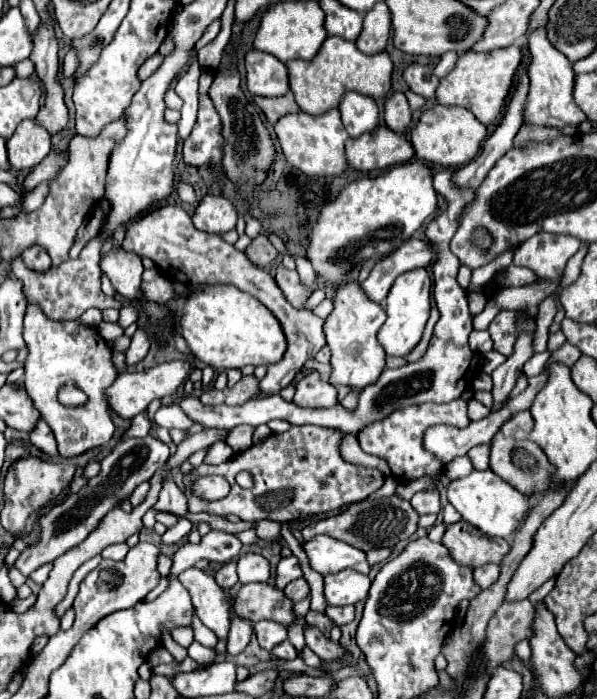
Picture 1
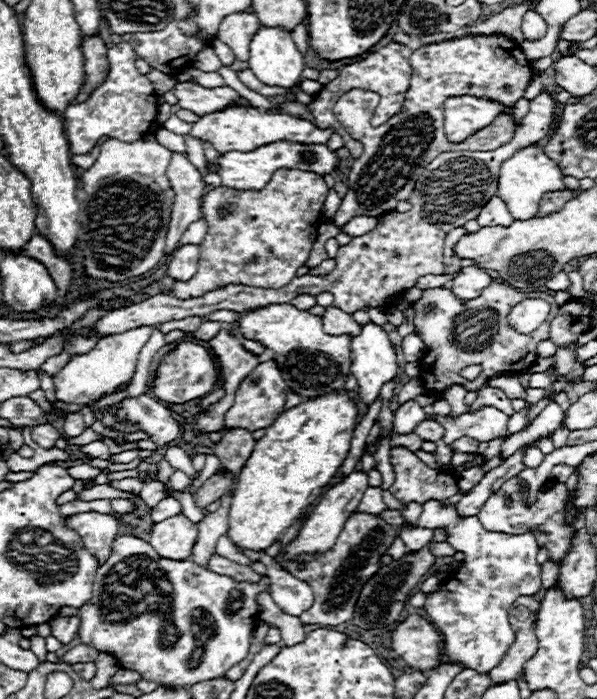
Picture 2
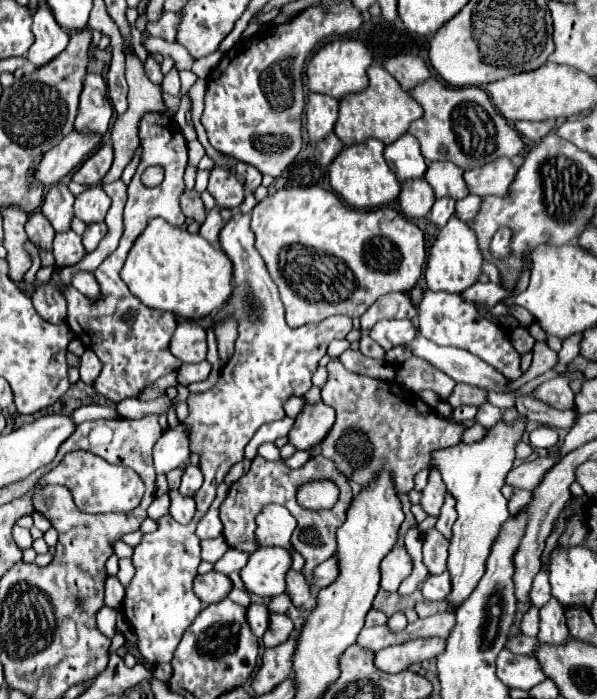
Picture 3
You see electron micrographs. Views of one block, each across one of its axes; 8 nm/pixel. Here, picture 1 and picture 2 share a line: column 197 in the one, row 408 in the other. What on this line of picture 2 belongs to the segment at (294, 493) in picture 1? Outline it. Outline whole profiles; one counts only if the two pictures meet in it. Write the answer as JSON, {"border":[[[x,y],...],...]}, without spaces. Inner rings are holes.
{"border":[[[482,388],[480,390],[480,396],[468,406],[468,410],[476,410],[476,408],[482,408],[482,406],[492,406],[492,408],[500,408],[504,414],[512,416],[514,410],[510,406],[510,398],[500,390],[500,388]]]}

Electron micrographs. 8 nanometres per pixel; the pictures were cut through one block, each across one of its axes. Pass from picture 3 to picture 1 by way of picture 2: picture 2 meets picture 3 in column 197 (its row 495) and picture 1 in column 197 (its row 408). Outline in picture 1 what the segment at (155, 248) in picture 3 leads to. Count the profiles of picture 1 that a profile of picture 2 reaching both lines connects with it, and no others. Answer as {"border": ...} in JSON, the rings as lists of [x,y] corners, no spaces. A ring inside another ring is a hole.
{"border":[[[206,284],[204,288],[198,288],[192,294],[188,294],[184,306],[180,308],[180,334],[184,336],[190,352],[212,368],[228,370],[244,368],[248,364],[274,364],[286,352],[286,338],[274,314],[264,304],[254,300],[254,296],[238,290],[232,284]]]}

